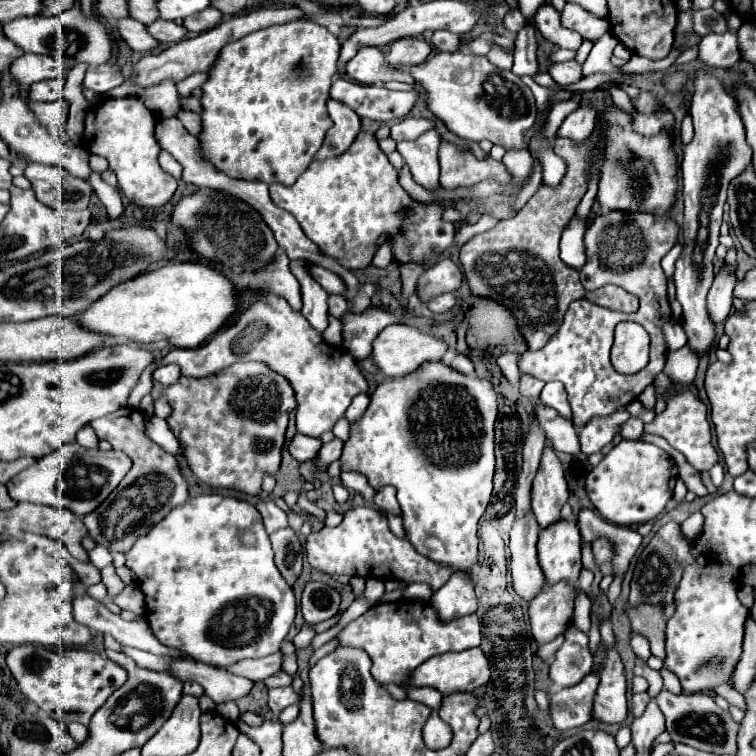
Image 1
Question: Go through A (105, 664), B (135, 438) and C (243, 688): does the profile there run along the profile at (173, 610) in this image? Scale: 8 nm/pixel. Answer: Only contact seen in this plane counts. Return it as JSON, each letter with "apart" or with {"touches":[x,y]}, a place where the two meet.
{"A":"apart","B":{"touches":[157,524]},"C":{"touches":[208,664]}}

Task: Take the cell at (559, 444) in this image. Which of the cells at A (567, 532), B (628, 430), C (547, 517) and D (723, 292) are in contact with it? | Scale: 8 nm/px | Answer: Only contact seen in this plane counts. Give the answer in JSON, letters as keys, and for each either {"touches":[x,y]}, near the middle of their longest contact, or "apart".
{"A":"apart","B":"apart","C":{"touches":[552,448]},"D":"apart"}

